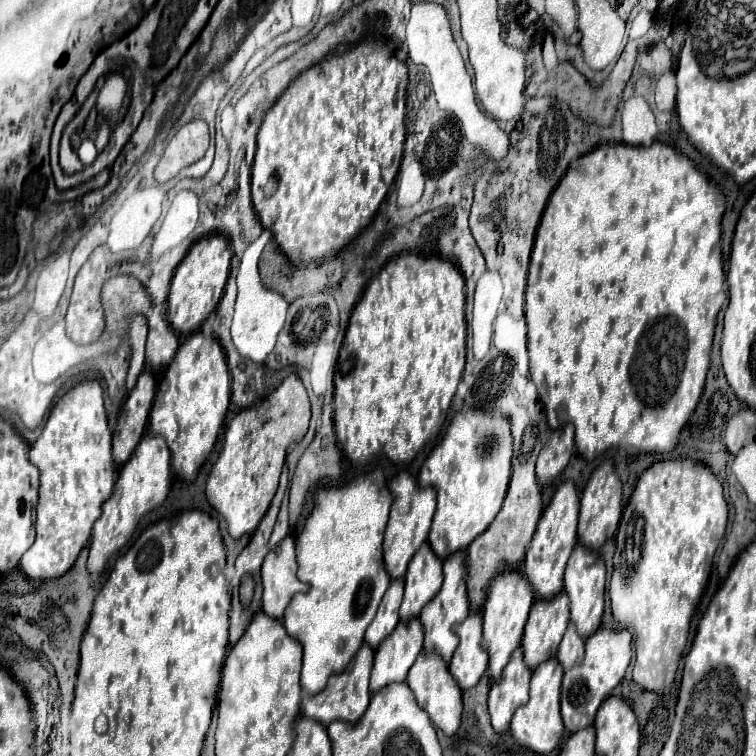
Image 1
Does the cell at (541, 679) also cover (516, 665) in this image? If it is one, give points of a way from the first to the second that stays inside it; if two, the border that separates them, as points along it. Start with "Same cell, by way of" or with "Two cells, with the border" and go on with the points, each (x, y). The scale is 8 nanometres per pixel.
Two cells, with the border (509, 733), (511, 721), (516, 710), (528, 703), (529, 685), (533, 671)

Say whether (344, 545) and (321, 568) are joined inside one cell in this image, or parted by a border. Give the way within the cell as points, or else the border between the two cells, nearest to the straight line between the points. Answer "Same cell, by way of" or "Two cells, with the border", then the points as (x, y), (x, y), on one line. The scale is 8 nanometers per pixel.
Same cell, by way of (333, 556)

